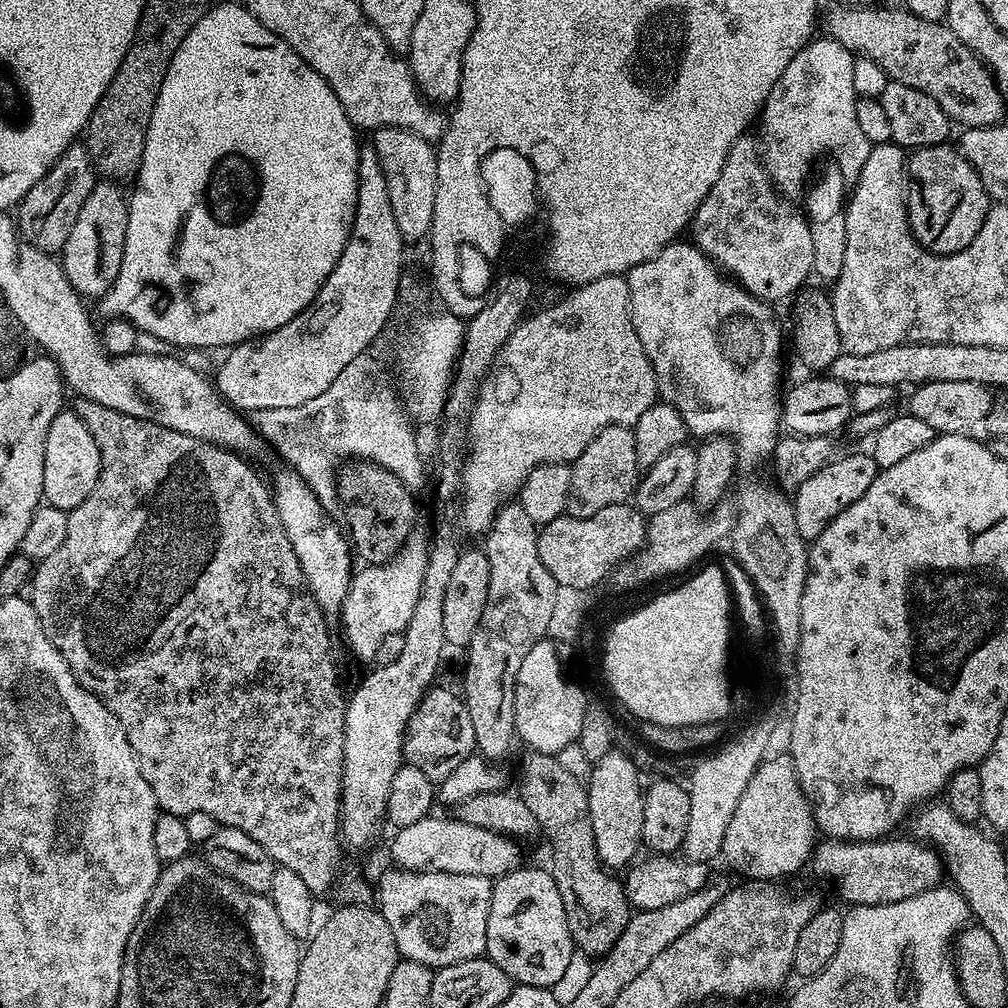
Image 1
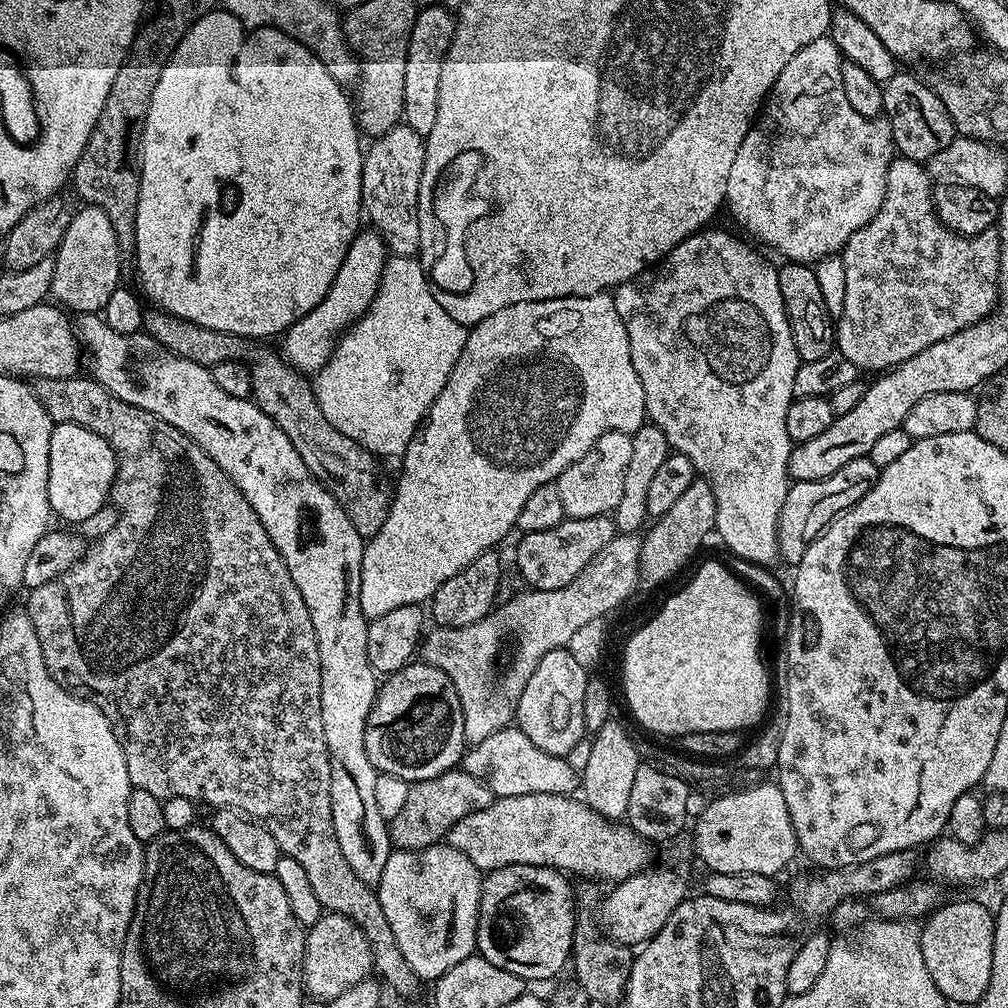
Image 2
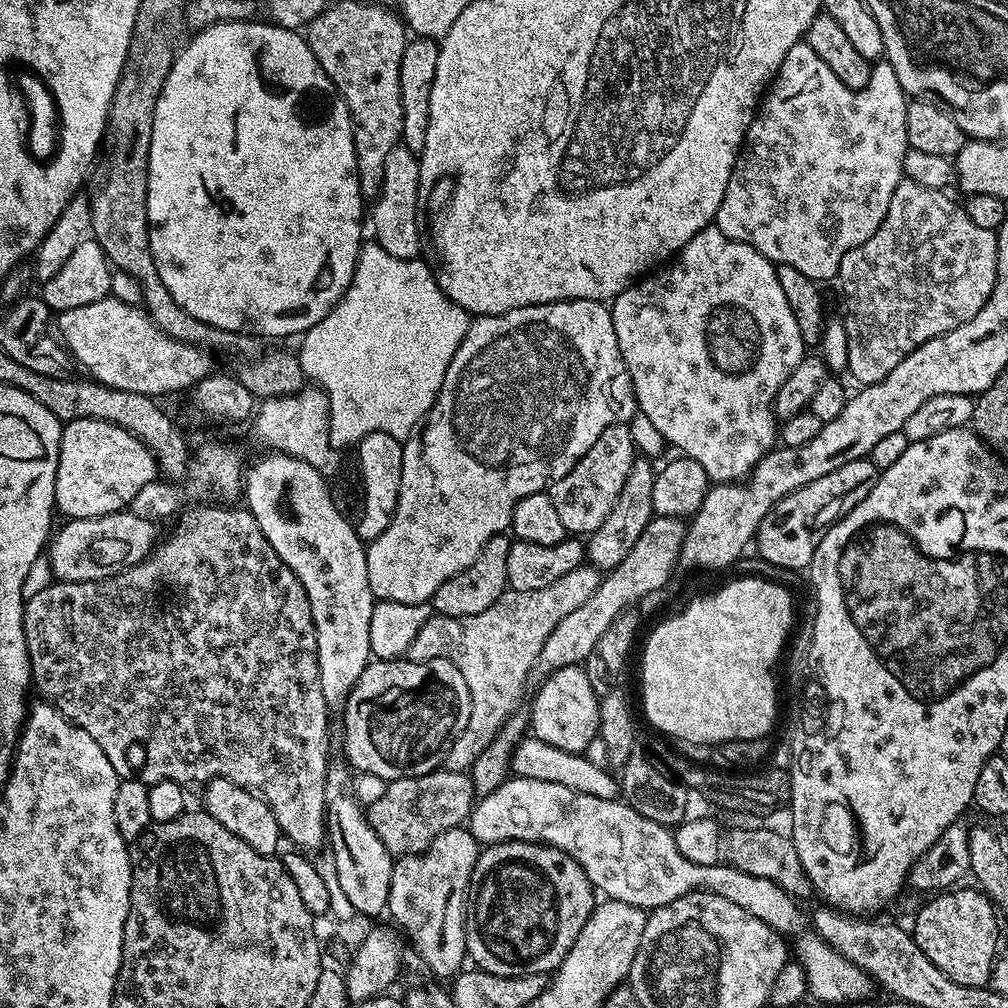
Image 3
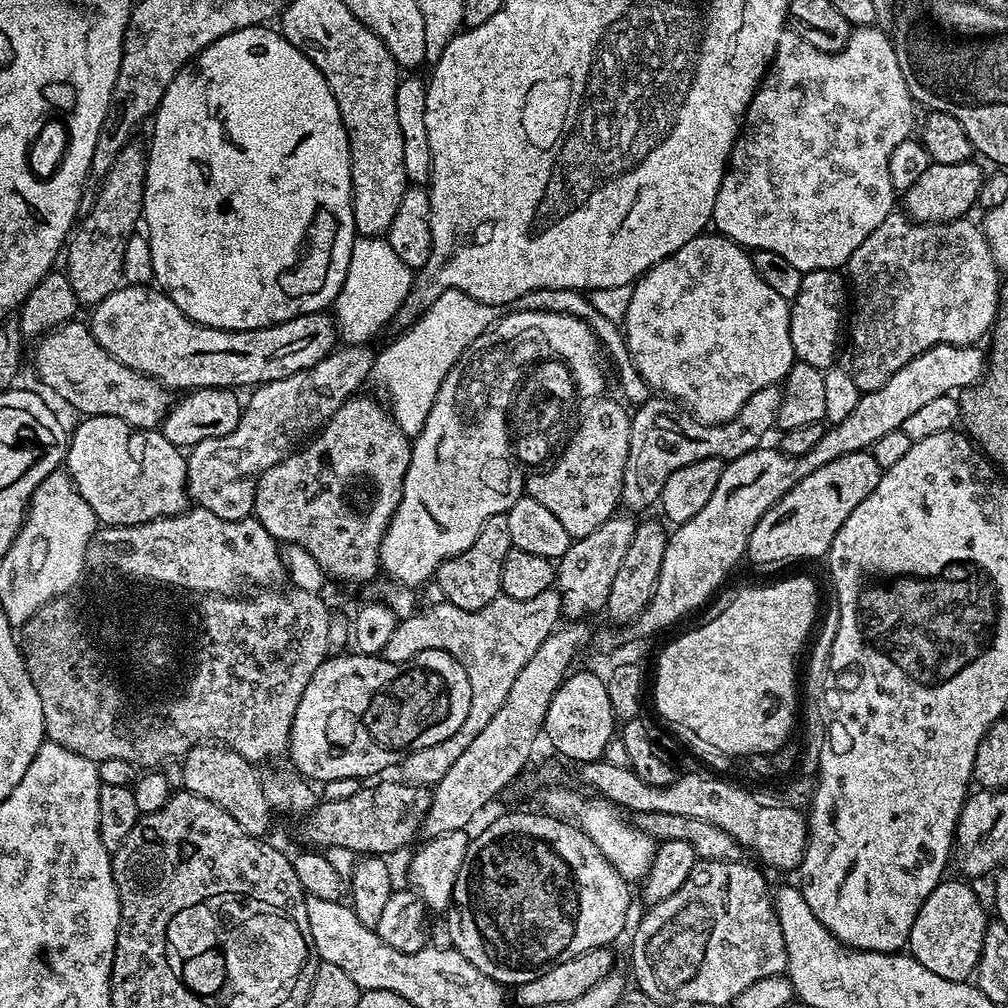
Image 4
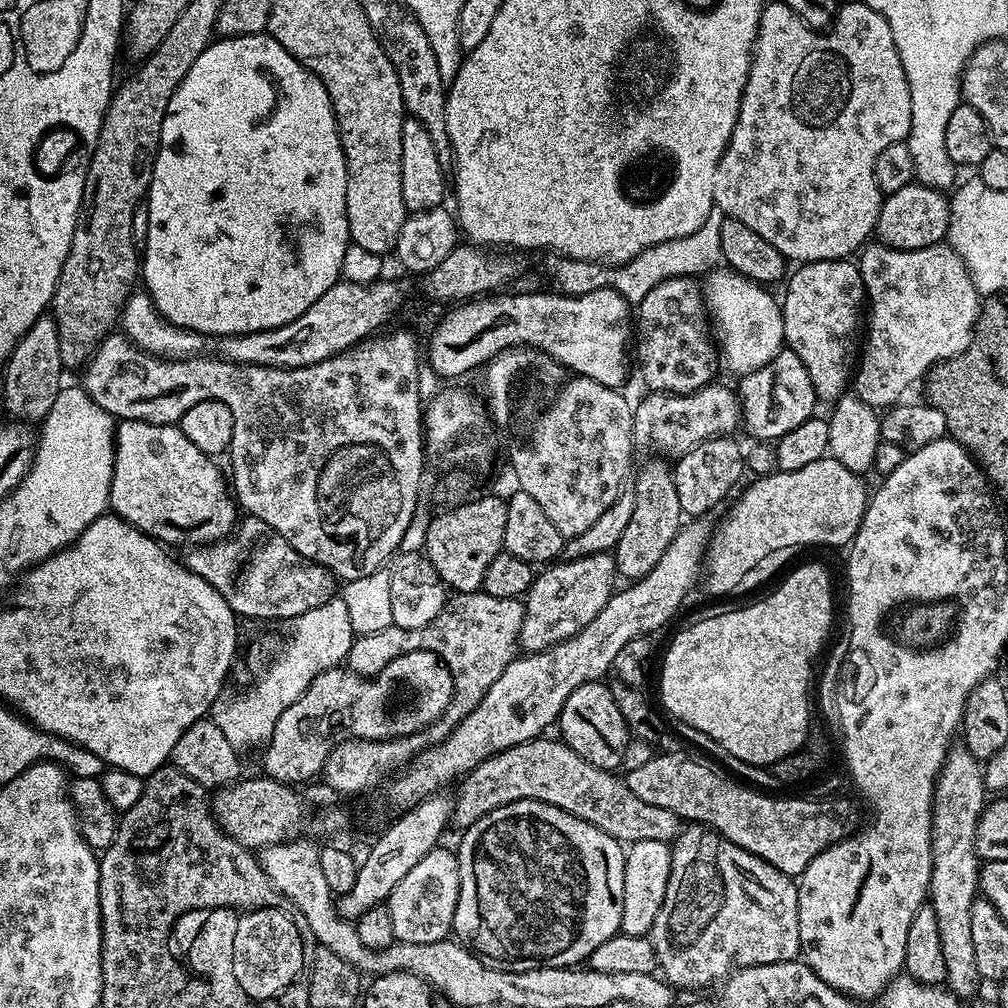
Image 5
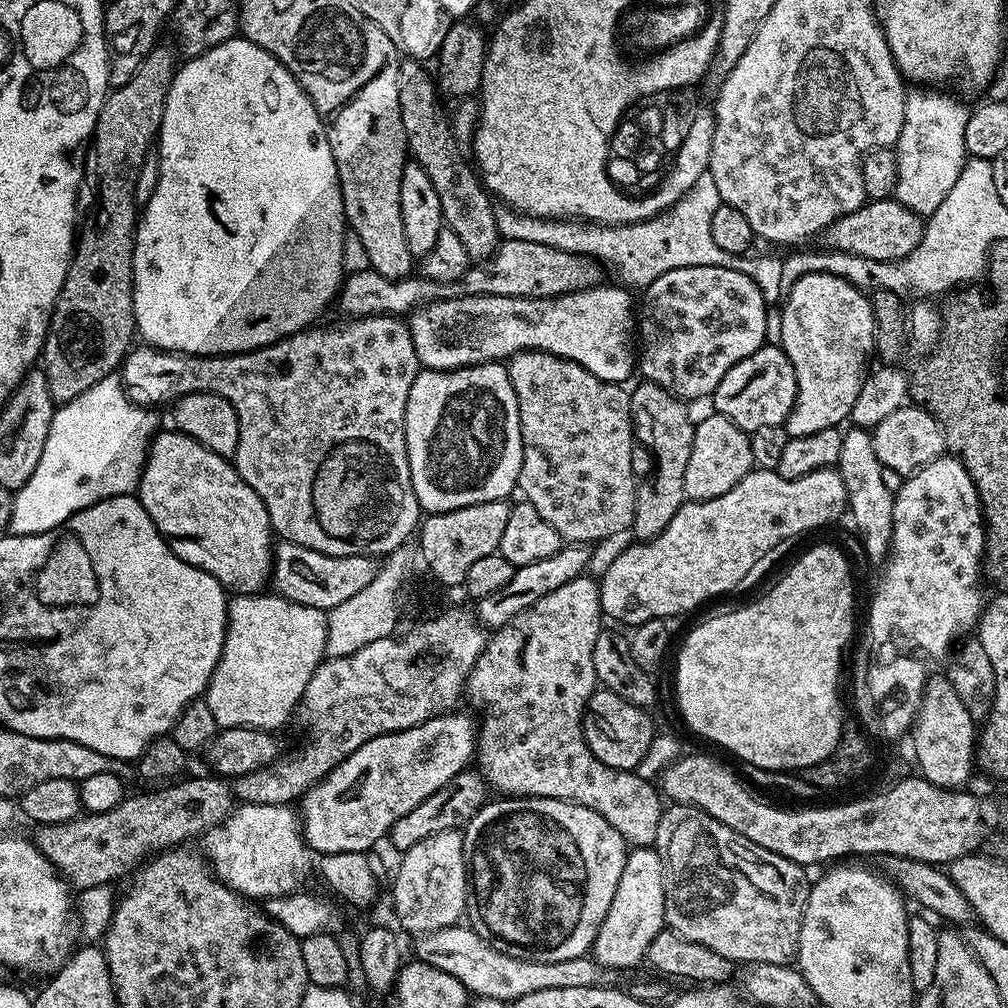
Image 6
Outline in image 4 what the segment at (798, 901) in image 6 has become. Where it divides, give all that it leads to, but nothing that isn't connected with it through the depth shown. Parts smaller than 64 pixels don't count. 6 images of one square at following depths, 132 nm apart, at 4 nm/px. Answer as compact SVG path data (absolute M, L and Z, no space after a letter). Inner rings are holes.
M697 859L690 870L690 878L686 878L670 898L651 905L632 936L635 987L666 1006L672 1006L675 1000L688 1006L698 1002L728 1006L751 983L781 975L787 969L782 928L773 906L771 889L768 890L766 878L759 872L761 869L756 868L747 868L744 862Z

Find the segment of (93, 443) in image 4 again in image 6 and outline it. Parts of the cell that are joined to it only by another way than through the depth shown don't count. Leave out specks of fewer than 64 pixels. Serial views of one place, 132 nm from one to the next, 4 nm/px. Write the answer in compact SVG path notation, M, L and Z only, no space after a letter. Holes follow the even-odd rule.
M157 431L148 448L138 489L138 498L146 514L150 514L170 550L174 550L182 562L198 570L206 570L206 574L218 578L218 582L233 593L259 593L263 589L260 587L269 583L274 563L274 533L262 498L246 486L231 459L214 454L214 450L202 446L182 431L171 431Z

